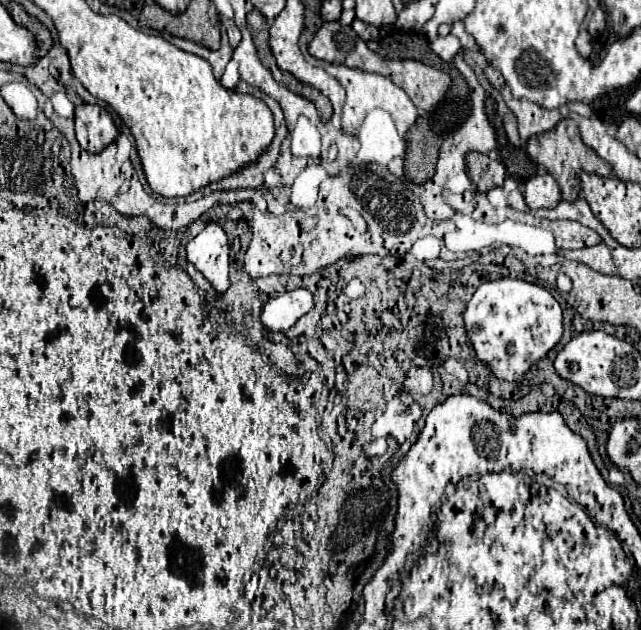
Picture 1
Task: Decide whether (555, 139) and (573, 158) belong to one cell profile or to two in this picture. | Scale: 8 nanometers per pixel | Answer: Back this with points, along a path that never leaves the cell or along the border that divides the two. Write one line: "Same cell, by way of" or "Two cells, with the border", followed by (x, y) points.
Same cell, by way of (573, 156)

